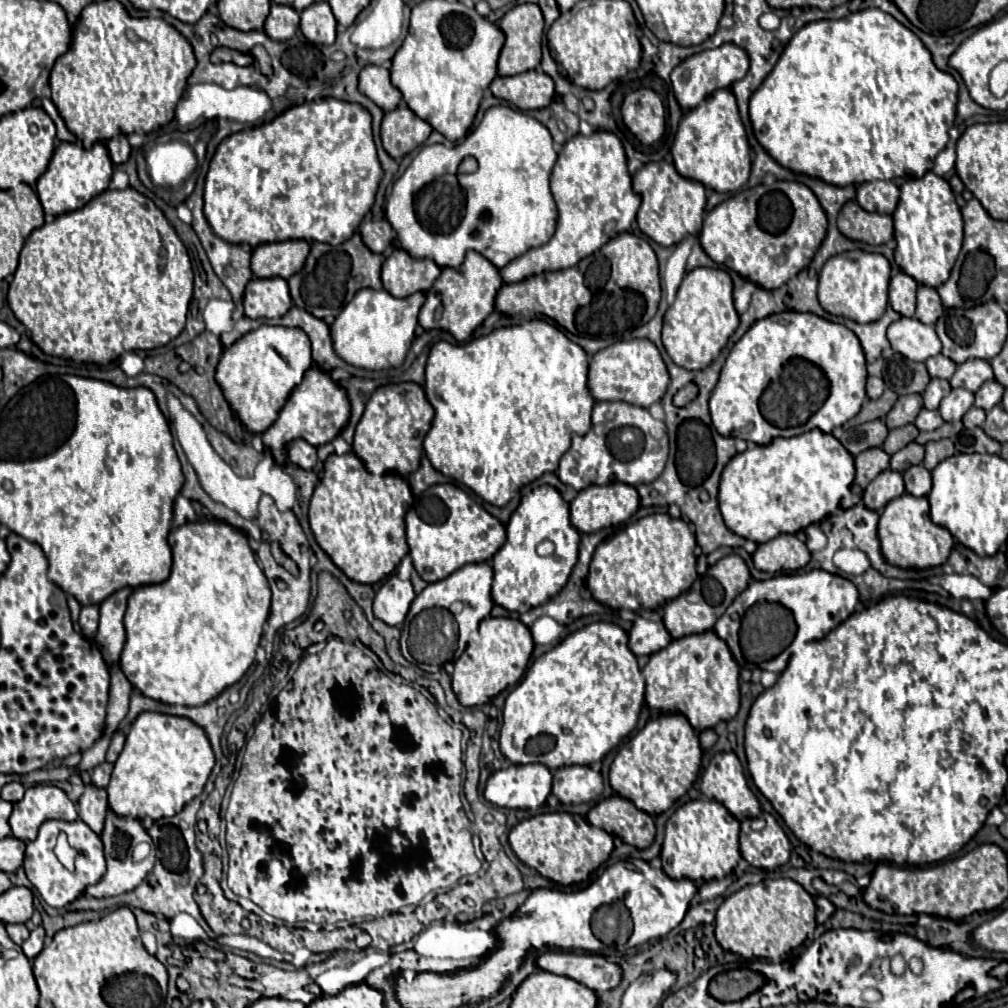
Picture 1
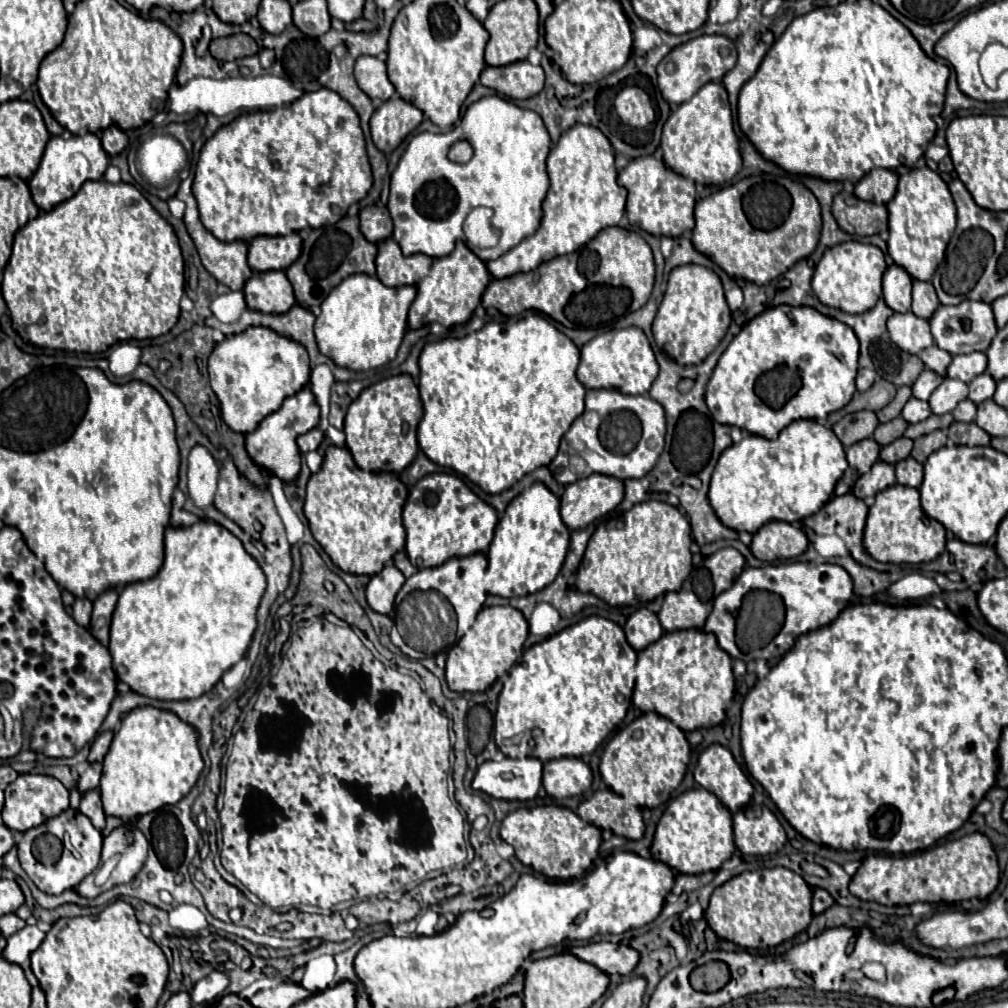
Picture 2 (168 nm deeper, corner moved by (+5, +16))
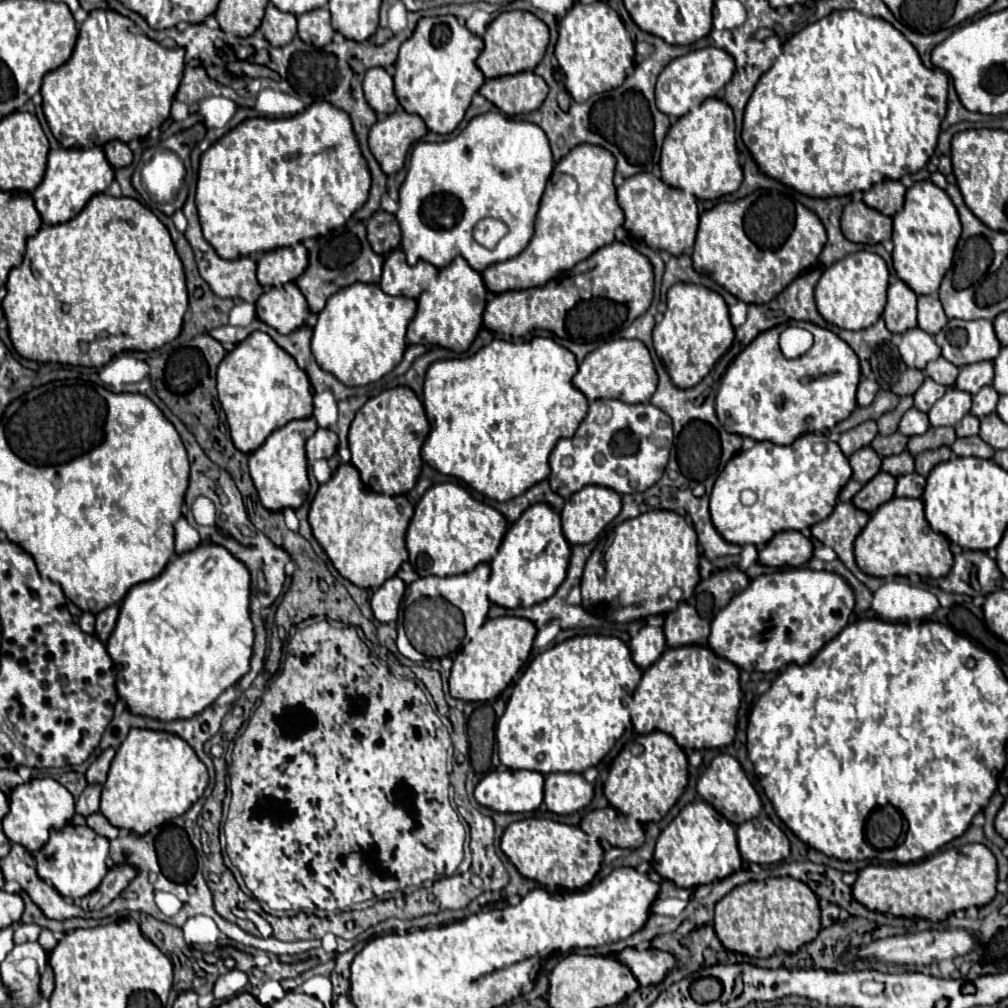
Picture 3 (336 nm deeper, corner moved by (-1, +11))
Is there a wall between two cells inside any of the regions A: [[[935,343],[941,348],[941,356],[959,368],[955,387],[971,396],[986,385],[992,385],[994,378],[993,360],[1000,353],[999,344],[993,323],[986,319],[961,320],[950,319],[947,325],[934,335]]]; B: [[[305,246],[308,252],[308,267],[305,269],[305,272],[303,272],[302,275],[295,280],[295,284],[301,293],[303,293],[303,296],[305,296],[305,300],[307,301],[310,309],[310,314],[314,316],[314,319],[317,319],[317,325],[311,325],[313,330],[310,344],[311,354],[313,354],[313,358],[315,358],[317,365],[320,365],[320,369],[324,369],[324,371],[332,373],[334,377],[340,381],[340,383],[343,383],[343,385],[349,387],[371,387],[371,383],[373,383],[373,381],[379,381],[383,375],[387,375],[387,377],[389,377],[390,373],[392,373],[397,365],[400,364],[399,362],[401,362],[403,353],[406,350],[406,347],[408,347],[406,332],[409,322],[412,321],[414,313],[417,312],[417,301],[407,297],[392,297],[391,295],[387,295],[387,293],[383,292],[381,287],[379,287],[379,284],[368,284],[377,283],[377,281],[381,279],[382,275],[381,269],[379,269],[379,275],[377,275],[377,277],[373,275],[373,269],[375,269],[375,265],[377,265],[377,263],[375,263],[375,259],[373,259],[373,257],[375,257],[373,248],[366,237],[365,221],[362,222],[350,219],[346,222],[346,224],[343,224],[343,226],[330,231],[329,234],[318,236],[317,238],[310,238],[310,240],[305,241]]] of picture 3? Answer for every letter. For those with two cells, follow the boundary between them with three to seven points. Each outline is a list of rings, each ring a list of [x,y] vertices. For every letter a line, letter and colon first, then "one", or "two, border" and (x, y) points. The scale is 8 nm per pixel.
A: two, border (992, 361), (981, 360), (971, 362), (959, 368)
B: two, border (367, 283), (358, 281), (337, 290), (325, 302), (324, 307), (314, 316)

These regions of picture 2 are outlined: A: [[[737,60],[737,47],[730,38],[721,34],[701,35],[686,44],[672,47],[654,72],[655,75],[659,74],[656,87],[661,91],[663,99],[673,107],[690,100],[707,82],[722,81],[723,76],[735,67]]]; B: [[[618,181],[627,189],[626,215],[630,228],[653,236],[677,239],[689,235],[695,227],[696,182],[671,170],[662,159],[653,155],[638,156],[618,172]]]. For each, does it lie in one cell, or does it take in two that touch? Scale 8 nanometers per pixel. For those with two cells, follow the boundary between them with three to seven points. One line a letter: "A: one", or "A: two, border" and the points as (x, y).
A: one
B: one

